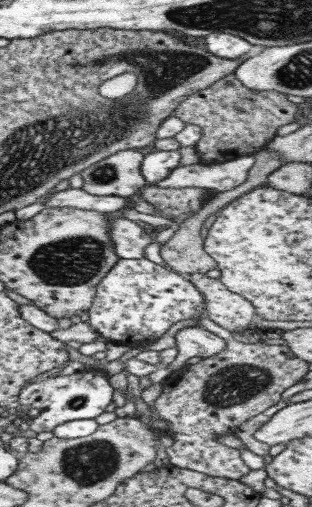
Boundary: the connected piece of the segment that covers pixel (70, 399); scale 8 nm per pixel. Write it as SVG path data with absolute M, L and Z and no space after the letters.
M85 370L29 383L19 390L17 401L18 405L25 405L29 412L27 428L35 433L43 433L63 422L97 417L111 403L112 391L103 372Z

